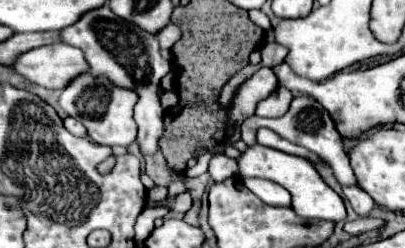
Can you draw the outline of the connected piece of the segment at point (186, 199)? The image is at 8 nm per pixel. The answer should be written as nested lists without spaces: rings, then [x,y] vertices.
[[[182,193],[182,195],[174,197],[174,199],[168,197],[168,199],[160,201],[160,203],[148,203],[148,205],[166,205],[166,207],[170,207],[170,209],[174,209],[174,211],[186,213],[186,211],[192,207],[192,197],[190,197],[188,193]]]

